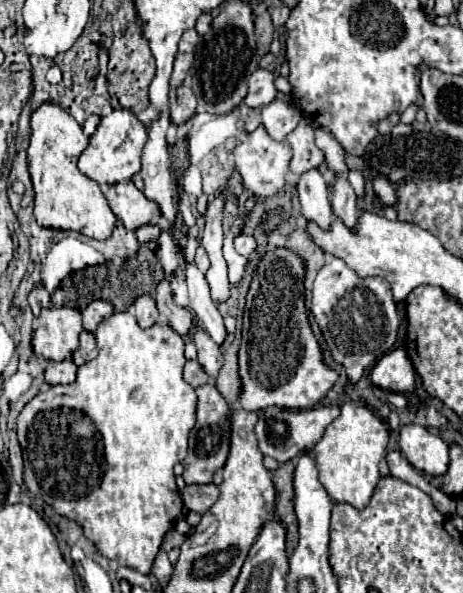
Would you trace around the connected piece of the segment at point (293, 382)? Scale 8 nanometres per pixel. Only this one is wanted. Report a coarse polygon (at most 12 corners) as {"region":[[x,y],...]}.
{"region":[[306,261],[254,269],[238,349],[246,411],[312,409],[338,381],[308,321]]}

